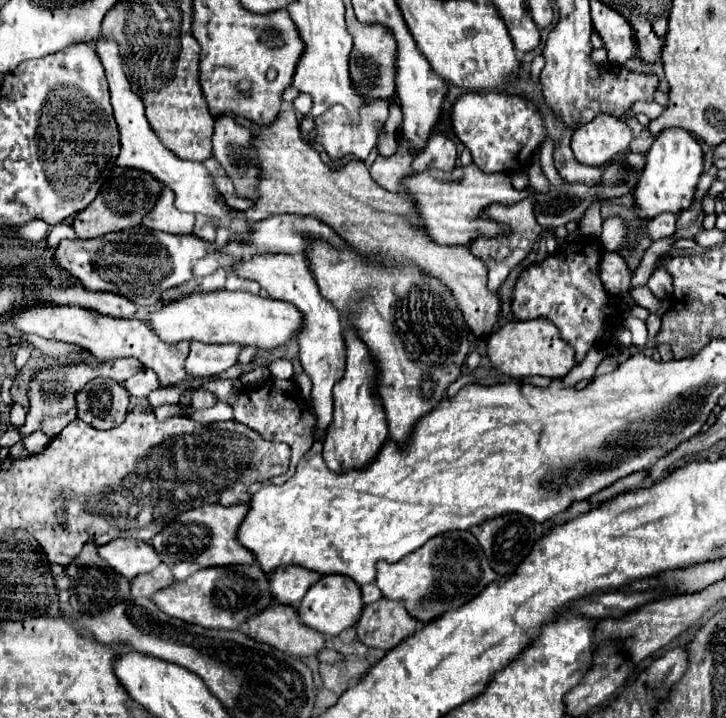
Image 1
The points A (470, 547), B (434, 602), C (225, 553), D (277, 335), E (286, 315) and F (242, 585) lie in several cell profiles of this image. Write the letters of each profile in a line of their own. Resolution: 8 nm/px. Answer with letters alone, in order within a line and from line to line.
A B
C
D E
F

